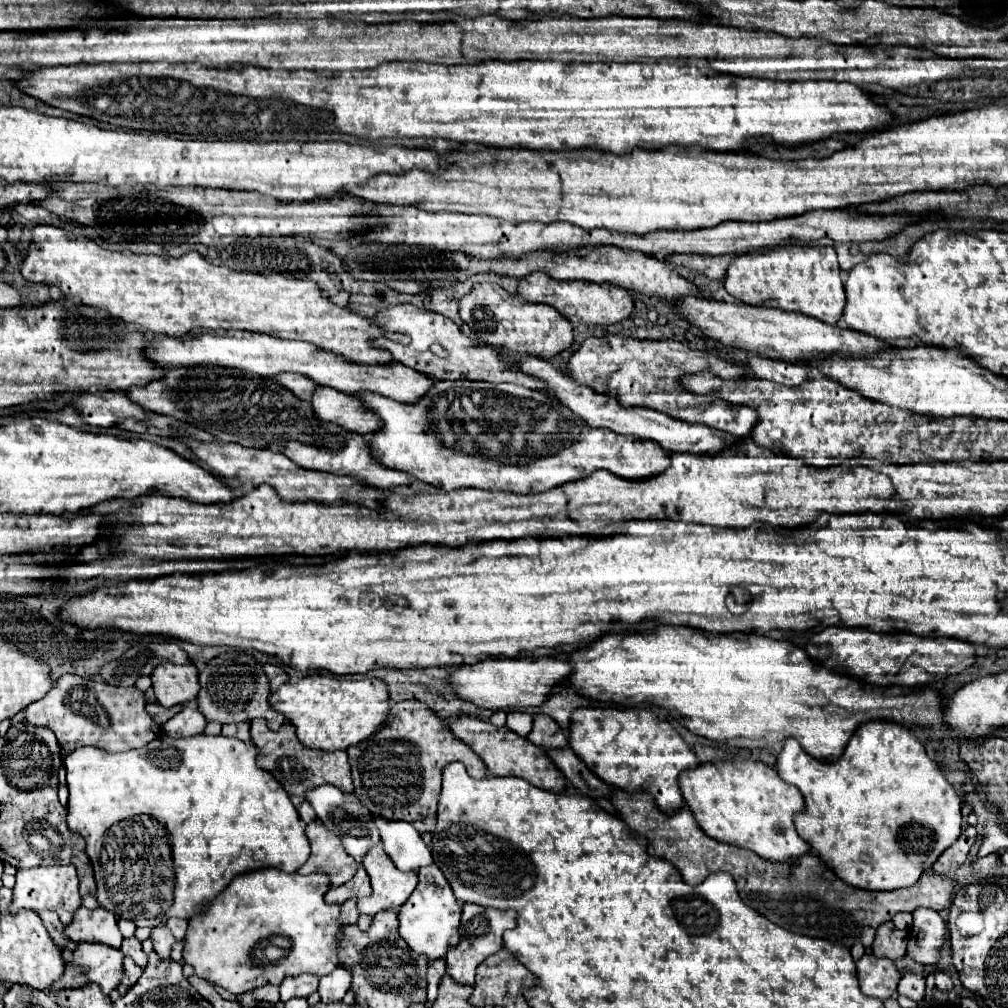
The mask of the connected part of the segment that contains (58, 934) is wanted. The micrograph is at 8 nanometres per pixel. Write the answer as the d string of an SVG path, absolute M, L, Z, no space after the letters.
M44 910L44 912L40 914L40 918L42 918L44 924L48 926L50 936L54 938L54 942L56 942L60 948L74 948L74 944L64 936L64 924L60 922L60 918L58 918L54 912Z

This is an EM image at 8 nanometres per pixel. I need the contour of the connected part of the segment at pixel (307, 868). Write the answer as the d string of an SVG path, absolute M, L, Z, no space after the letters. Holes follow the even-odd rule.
M310 822L306 826L306 836L312 846L310 858L298 868L298 874L324 872L330 878L330 886L340 886L354 876L358 864L350 854L346 854L338 836L330 834L320 822ZM354 864L354 866L352 866Z

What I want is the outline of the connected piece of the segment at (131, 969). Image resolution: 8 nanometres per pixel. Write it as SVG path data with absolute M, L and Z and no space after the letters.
M124 956L124 976L122 976L122 982L118 984L118 992L124 994L134 982L138 982L140 974L142 974L142 968L130 956Z

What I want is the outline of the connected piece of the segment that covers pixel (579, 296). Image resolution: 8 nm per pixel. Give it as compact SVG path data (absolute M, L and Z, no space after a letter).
M532 272L520 278L518 294L526 302L540 302L556 308L572 324L596 324L608 326L626 320L634 310L634 300L628 290L618 290L618 286L598 286L584 280L554 280L544 272Z

